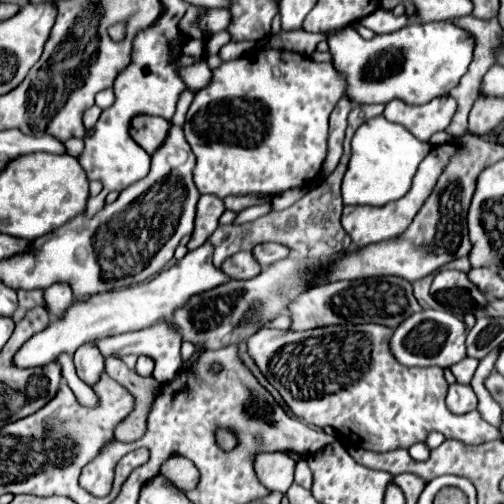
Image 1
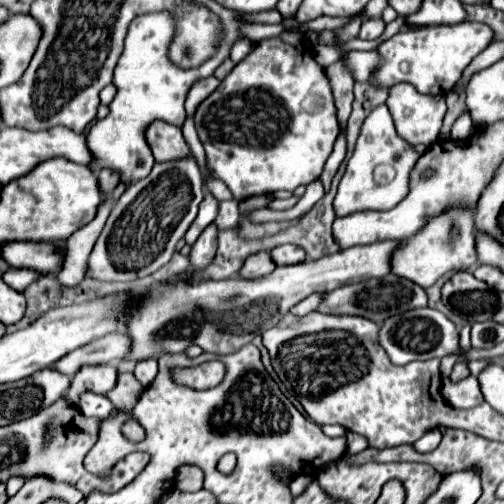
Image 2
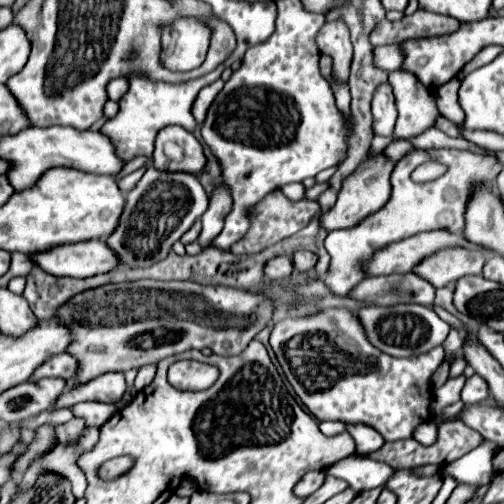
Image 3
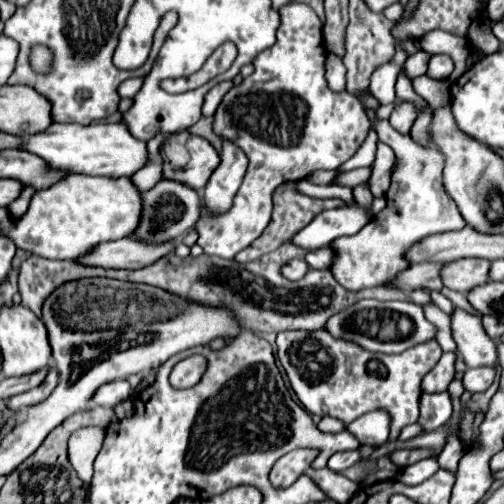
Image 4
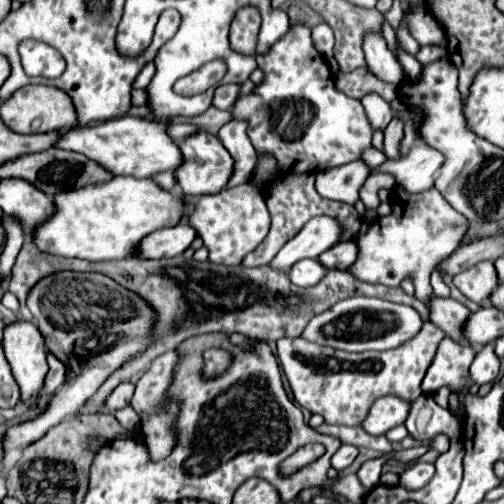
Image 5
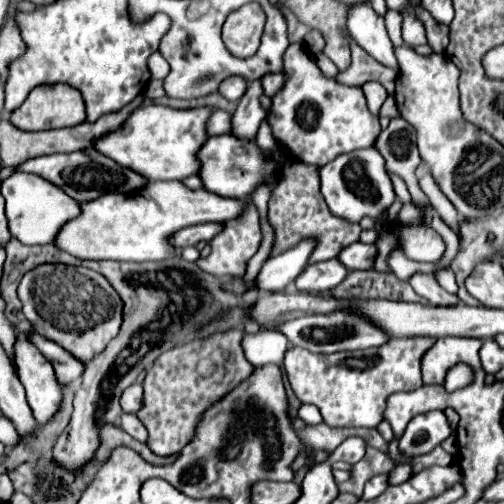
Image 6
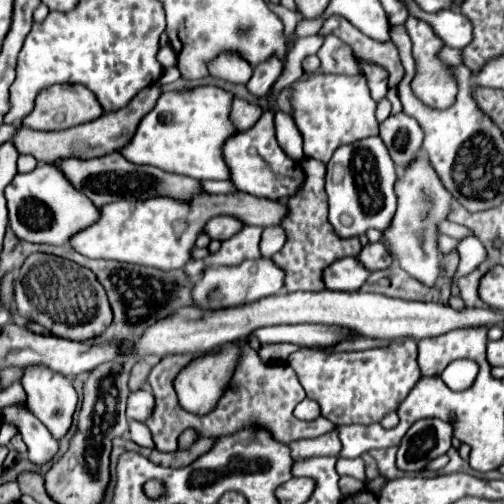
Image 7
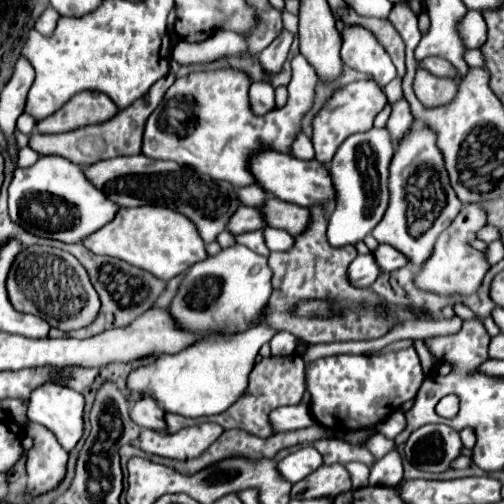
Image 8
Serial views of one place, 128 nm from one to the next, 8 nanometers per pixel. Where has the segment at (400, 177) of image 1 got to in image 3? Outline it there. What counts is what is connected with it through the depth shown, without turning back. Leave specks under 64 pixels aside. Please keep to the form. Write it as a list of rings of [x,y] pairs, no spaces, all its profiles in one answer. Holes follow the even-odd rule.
[[[382,84],[372,100],[372,132],[376,136],[388,136],[394,130],[396,122],[396,106],[394,106],[394,94],[390,84]],[[382,152],[378,154],[368,154],[366,160],[354,170],[354,174],[350,174],[344,182],[342,188],[338,192],[338,200],[336,204],[320,218],[320,226],[326,232],[332,230],[340,230],[340,228],[352,228],[356,226],[362,218],[366,218],[368,214],[380,210],[392,196],[392,184],[390,184],[390,174],[392,168],[396,166],[394,160],[386,158]]]

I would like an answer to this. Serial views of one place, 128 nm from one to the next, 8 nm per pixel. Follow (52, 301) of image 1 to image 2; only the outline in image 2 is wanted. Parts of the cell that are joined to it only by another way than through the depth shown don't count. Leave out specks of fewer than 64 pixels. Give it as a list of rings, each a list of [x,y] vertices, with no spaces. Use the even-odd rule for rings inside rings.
[[[108,196],[102,200],[100,208],[96,210],[94,220],[90,220],[88,224],[84,224],[84,228],[78,228],[68,240],[66,240],[66,258],[62,264],[62,270],[56,274],[56,280],[66,286],[72,288],[74,284],[80,284],[80,280],[84,280],[84,272],[86,272],[86,260],[88,260],[88,252],[92,250],[96,238],[100,236],[100,230],[108,218],[112,210],[112,204],[108,204]]]

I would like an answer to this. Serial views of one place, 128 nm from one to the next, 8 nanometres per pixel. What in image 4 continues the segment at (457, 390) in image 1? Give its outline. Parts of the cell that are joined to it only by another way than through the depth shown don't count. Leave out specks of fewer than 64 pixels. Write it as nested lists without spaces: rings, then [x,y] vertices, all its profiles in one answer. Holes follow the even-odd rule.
[[[470,368],[466,370],[462,382],[464,382],[464,388],[470,392],[470,394],[478,394],[478,392],[484,392],[490,388],[490,384],[494,382],[494,374],[496,370],[494,368]]]

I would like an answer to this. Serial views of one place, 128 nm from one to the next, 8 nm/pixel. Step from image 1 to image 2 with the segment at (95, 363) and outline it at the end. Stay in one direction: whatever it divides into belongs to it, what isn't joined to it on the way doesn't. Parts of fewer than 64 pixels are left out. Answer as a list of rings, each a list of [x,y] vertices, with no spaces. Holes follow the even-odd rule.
[[[108,364],[80,368],[80,372],[76,372],[72,386],[66,394],[68,402],[78,404],[78,396],[86,390],[96,392],[96,394],[108,394],[116,386],[116,376],[118,376],[118,370]]]

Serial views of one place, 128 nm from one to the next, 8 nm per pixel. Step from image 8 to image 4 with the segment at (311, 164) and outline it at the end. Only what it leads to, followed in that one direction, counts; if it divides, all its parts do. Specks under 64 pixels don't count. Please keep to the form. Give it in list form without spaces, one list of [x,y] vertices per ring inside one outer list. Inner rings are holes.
[[[174,132],[168,136],[168,140],[176,140],[176,142],[184,144],[190,150],[192,158],[184,168],[174,168],[168,160],[164,160],[164,166],[162,166],[164,178],[186,182],[194,190],[202,190],[206,186],[210,174],[214,172],[214,168],[220,162],[218,152],[212,148],[212,144],[208,140],[194,136],[190,132]]]

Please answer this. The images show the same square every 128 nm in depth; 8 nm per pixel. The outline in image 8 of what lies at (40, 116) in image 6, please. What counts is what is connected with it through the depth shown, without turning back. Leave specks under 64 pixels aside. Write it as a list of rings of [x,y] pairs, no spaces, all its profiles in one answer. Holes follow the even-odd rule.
[[[78,92],[72,96],[72,100],[68,100],[68,104],[64,104],[64,108],[58,108],[52,116],[38,120],[36,130],[42,134],[70,132],[82,126],[106,122],[116,112],[118,108],[108,96],[100,92]]]

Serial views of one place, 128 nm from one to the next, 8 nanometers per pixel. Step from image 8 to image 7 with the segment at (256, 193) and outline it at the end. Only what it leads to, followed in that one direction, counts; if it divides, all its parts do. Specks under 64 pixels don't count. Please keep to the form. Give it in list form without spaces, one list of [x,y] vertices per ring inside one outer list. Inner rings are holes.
[[[204,180],[202,184],[204,184],[204,190],[206,190],[208,194],[226,194],[226,192],[234,192],[234,186],[232,186],[228,180],[226,180],[226,182]]]

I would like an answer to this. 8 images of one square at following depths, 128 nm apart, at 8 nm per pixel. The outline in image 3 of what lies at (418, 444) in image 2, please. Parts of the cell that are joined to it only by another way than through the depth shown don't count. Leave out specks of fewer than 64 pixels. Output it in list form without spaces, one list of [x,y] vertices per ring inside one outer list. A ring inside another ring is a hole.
[[[434,420],[420,424],[420,426],[416,428],[416,432],[414,432],[414,438],[416,438],[420,444],[424,444],[424,446],[434,444],[436,438],[438,438],[438,424],[436,424]]]

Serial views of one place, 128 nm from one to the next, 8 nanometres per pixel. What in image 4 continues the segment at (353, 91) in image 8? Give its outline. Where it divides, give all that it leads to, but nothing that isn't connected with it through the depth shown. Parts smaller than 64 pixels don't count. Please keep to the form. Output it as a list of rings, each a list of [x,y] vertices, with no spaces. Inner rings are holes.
[[[288,2],[280,8],[280,28],[276,32],[276,44],[266,48],[252,60],[254,72],[242,80],[242,84],[230,88],[222,98],[214,114],[214,134],[222,140],[230,140],[248,156],[248,170],[244,182],[234,198],[234,206],[220,216],[208,216],[202,210],[196,230],[200,234],[198,246],[210,256],[234,258],[240,250],[248,248],[268,226],[272,214],[272,192],[284,182],[298,182],[308,178],[316,170],[336,170],[342,162],[352,158],[372,122],[356,96],[348,92],[332,92],[324,78],[324,58],[326,48],[322,40],[322,22],[308,4]]]

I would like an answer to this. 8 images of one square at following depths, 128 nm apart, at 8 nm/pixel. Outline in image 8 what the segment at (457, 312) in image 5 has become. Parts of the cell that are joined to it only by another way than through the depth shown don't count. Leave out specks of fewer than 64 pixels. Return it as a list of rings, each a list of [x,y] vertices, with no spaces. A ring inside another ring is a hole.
[[[414,120],[412,132],[398,144],[394,164],[396,168],[390,170],[390,206],[384,220],[372,230],[372,236],[380,244],[390,244],[402,252],[410,264],[420,268],[432,254],[440,232],[446,230],[460,212],[462,202],[450,186],[442,154],[436,148],[436,134],[418,120]]]

